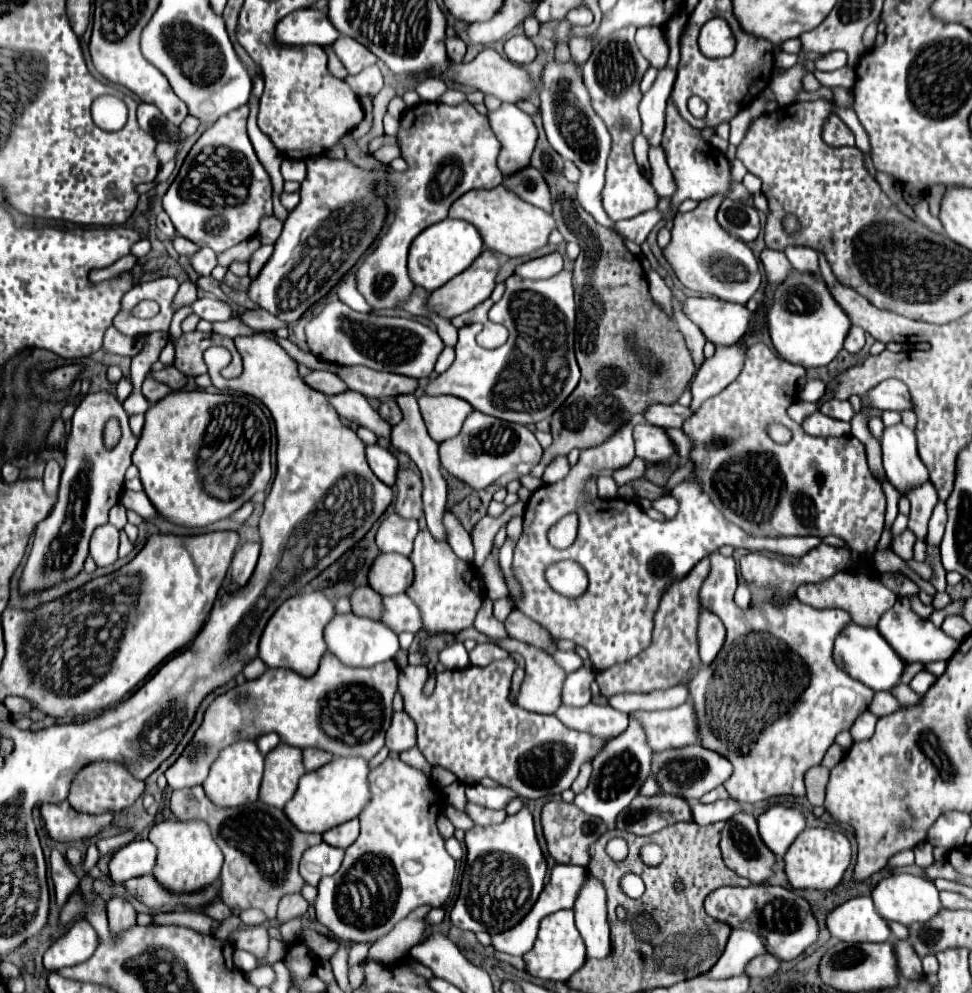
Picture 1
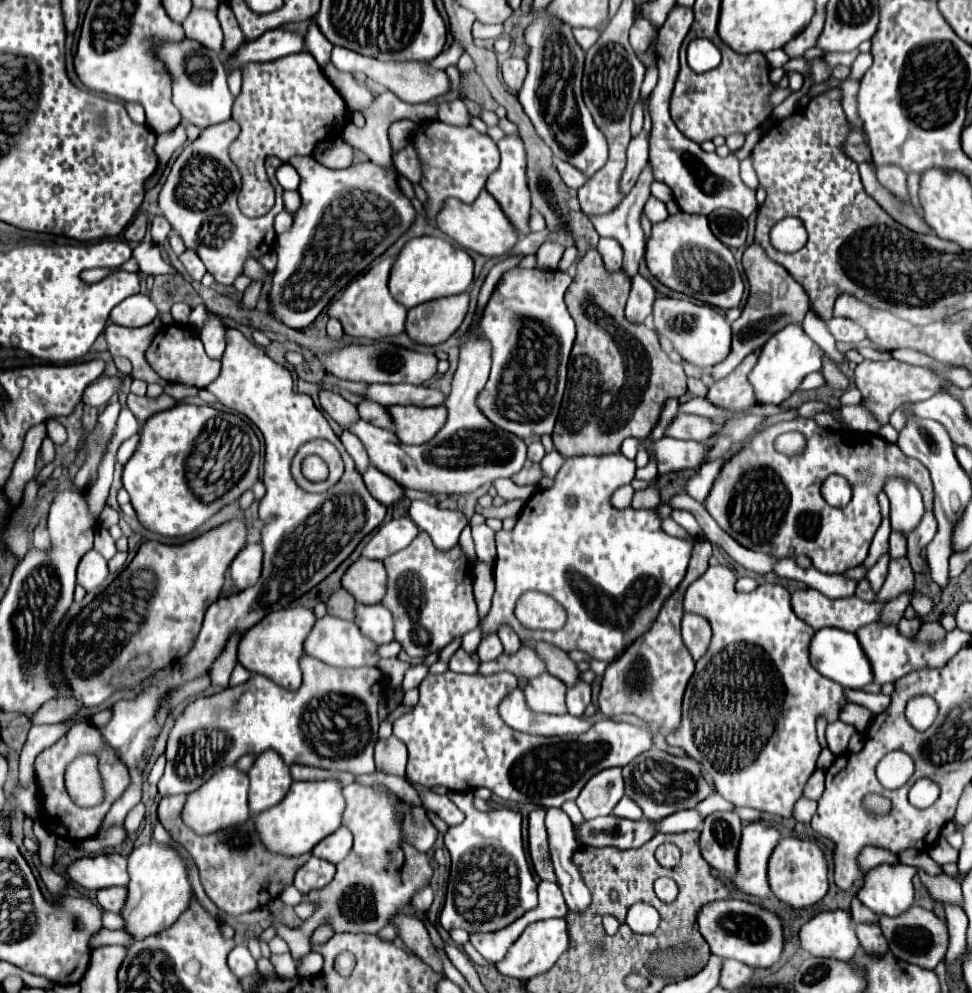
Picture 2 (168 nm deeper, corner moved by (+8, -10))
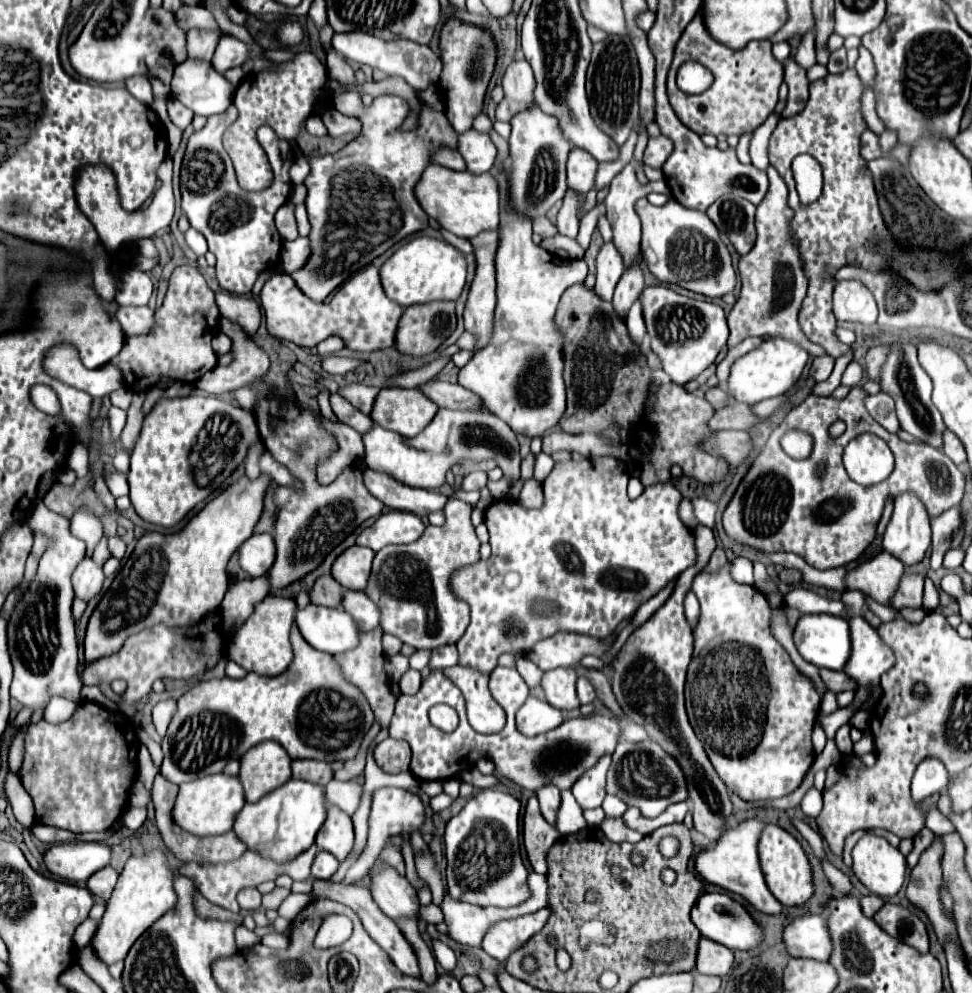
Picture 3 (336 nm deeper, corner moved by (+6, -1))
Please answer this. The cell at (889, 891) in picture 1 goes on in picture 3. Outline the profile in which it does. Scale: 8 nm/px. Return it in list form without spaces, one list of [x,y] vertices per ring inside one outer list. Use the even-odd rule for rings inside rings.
[[[867,833],[853,849],[853,873],[877,897],[893,897],[905,883],[907,861],[883,837]]]

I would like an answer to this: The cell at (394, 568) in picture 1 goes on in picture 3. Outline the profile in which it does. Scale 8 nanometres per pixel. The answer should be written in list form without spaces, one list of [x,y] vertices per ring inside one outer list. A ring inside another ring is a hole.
[[[353,545],[335,559],[335,563],[331,567],[331,575],[345,589],[365,591],[365,587],[369,583],[369,575],[371,575],[373,557],[375,557],[373,549]]]

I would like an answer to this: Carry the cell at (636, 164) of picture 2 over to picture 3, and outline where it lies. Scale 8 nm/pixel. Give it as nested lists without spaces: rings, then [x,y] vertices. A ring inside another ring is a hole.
[[[629,163],[629,165],[623,167],[623,171],[619,175],[615,175],[615,179],[609,185],[607,197],[603,199],[605,209],[607,209],[607,217],[609,217],[611,227],[613,227],[613,241],[617,245],[619,253],[623,255],[623,261],[625,261],[625,257],[629,257],[629,253],[637,253],[639,241],[641,241],[641,221],[639,221],[639,215],[635,211],[635,203],[637,203],[637,199],[641,199],[641,197],[645,197],[645,195],[649,195],[652,192],[666,195],[671,194],[665,179],[648,182],[646,185],[639,185],[635,169]]]

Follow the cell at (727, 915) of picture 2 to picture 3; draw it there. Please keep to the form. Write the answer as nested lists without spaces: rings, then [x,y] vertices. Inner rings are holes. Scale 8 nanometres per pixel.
[[[705,893],[701,895],[701,901],[697,901],[697,905],[691,911],[693,923],[697,925],[697,929],[701,931],[703,937],[721,943],[733,951],[741,949],[741,951],[751,951],[755,947],[759,947],[765,939],[763,927],[757,925],[757,921],[749,915],[749,911],[743,907],[743,903],[739,903],[737,899],[733,899],[727,893]]]

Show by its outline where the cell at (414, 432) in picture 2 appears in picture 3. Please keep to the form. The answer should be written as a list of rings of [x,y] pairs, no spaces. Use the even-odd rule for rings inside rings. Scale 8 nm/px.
[[[389,387],[379,391],[371,419],[403,437],[415,437],[425,429],[425,425],[429,425],[429,421],[433,421],[437,409],[439,407],[419,389]]]

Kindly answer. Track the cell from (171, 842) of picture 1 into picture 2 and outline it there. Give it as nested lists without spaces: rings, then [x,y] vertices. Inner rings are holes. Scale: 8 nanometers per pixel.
[[[157,842],[143,844],[129,854],[129,884],[127,884],[127,902],[121,910],[125,920],[125,932],[131,942],[143,940],[151,934],[159,934],[171,926],[183,910],[187,910],[191,900],[191,886],[187,880],[187,866],[181,856],[171,848]]]

